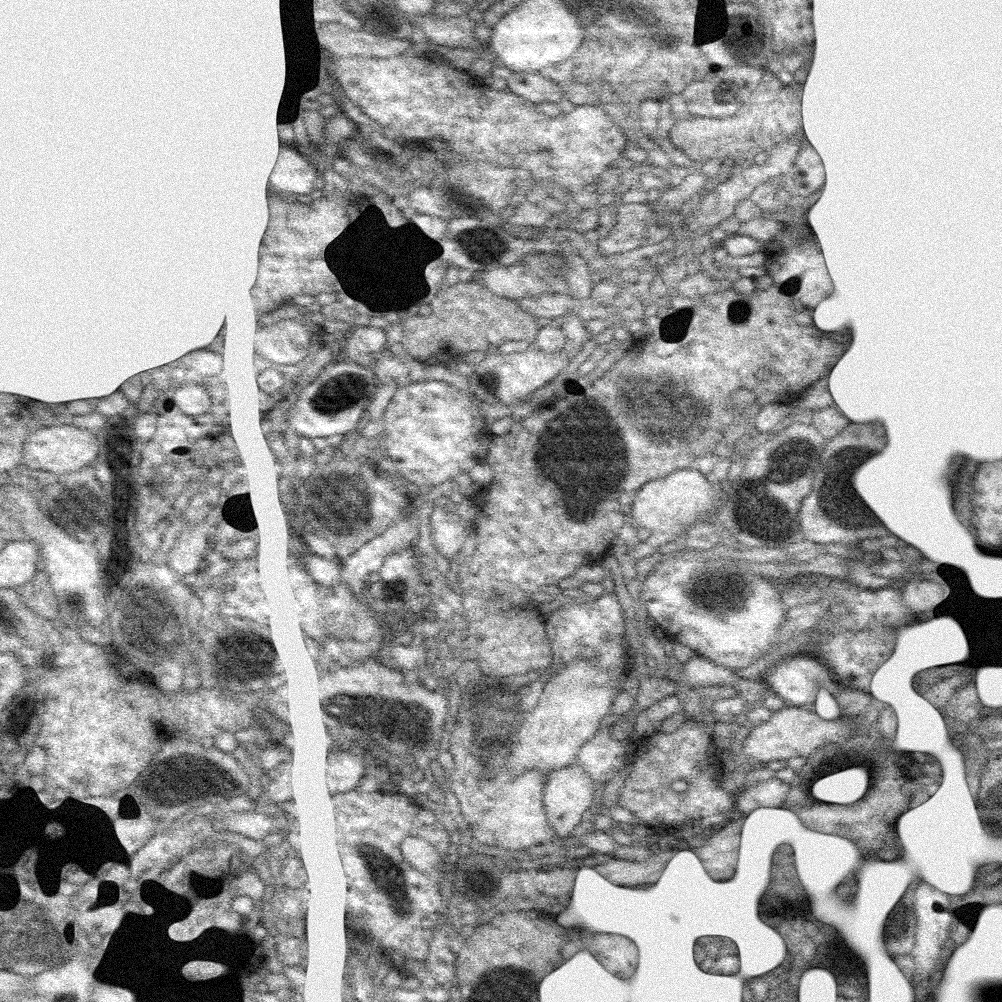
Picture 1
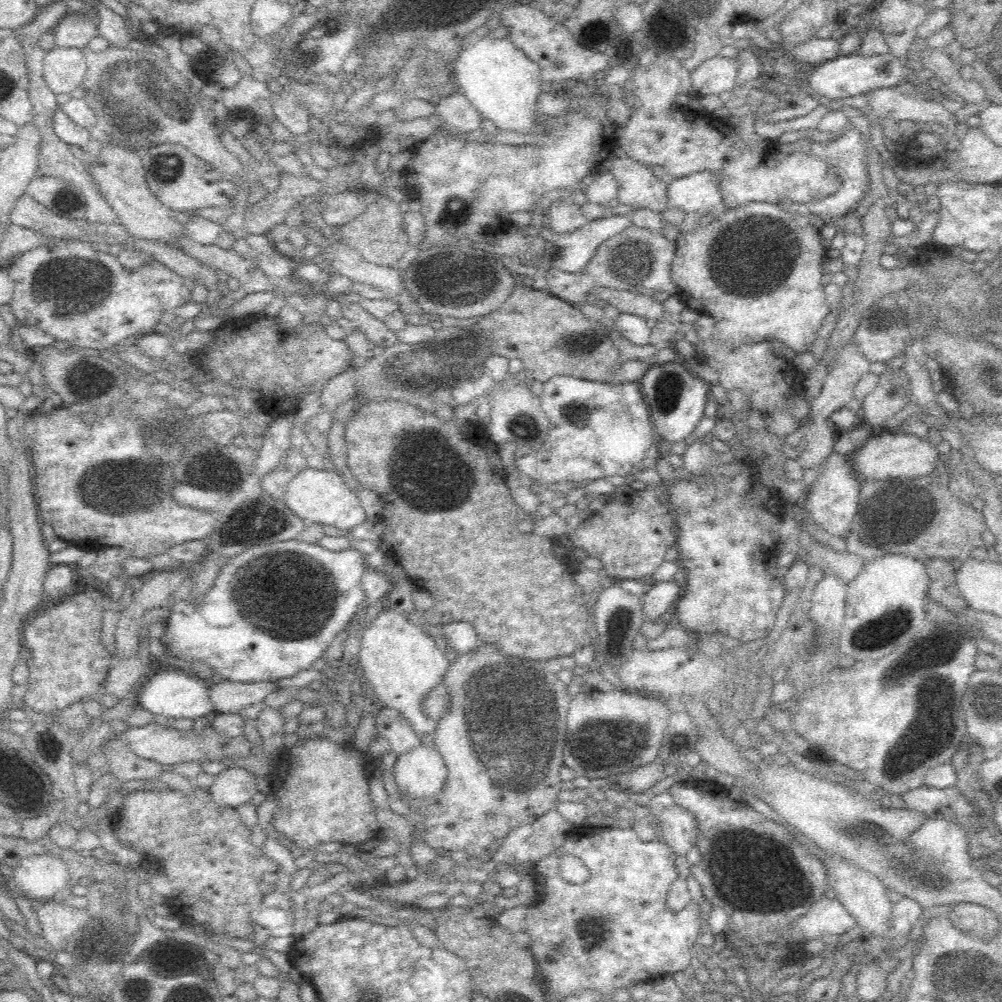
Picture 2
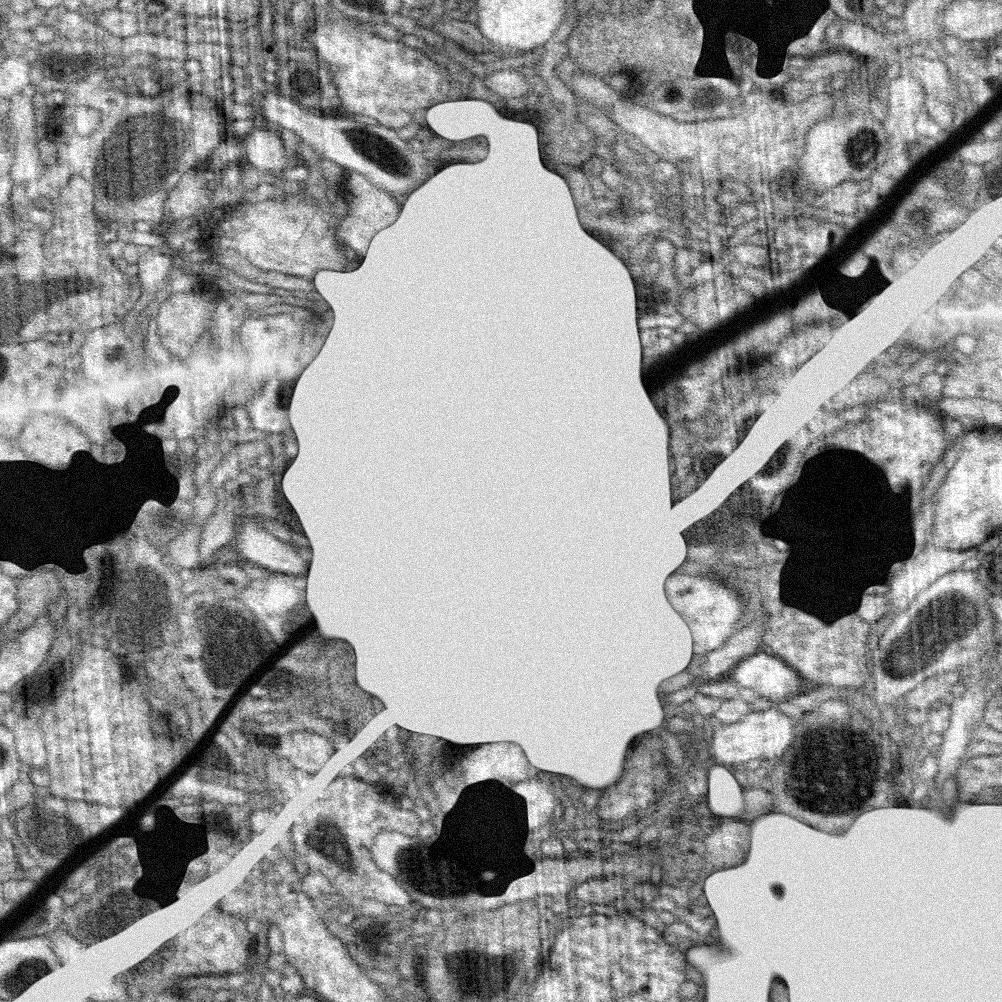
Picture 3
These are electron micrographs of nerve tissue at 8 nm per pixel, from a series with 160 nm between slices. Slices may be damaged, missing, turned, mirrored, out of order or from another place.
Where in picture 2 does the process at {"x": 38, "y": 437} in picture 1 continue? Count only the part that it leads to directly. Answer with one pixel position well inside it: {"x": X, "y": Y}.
{"x": 894, "y": 455}

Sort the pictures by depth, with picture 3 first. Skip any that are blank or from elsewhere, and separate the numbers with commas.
3, 1, 2

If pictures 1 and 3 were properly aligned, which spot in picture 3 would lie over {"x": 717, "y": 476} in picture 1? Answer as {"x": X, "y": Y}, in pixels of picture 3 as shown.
{"x": 681, "y": 448}

